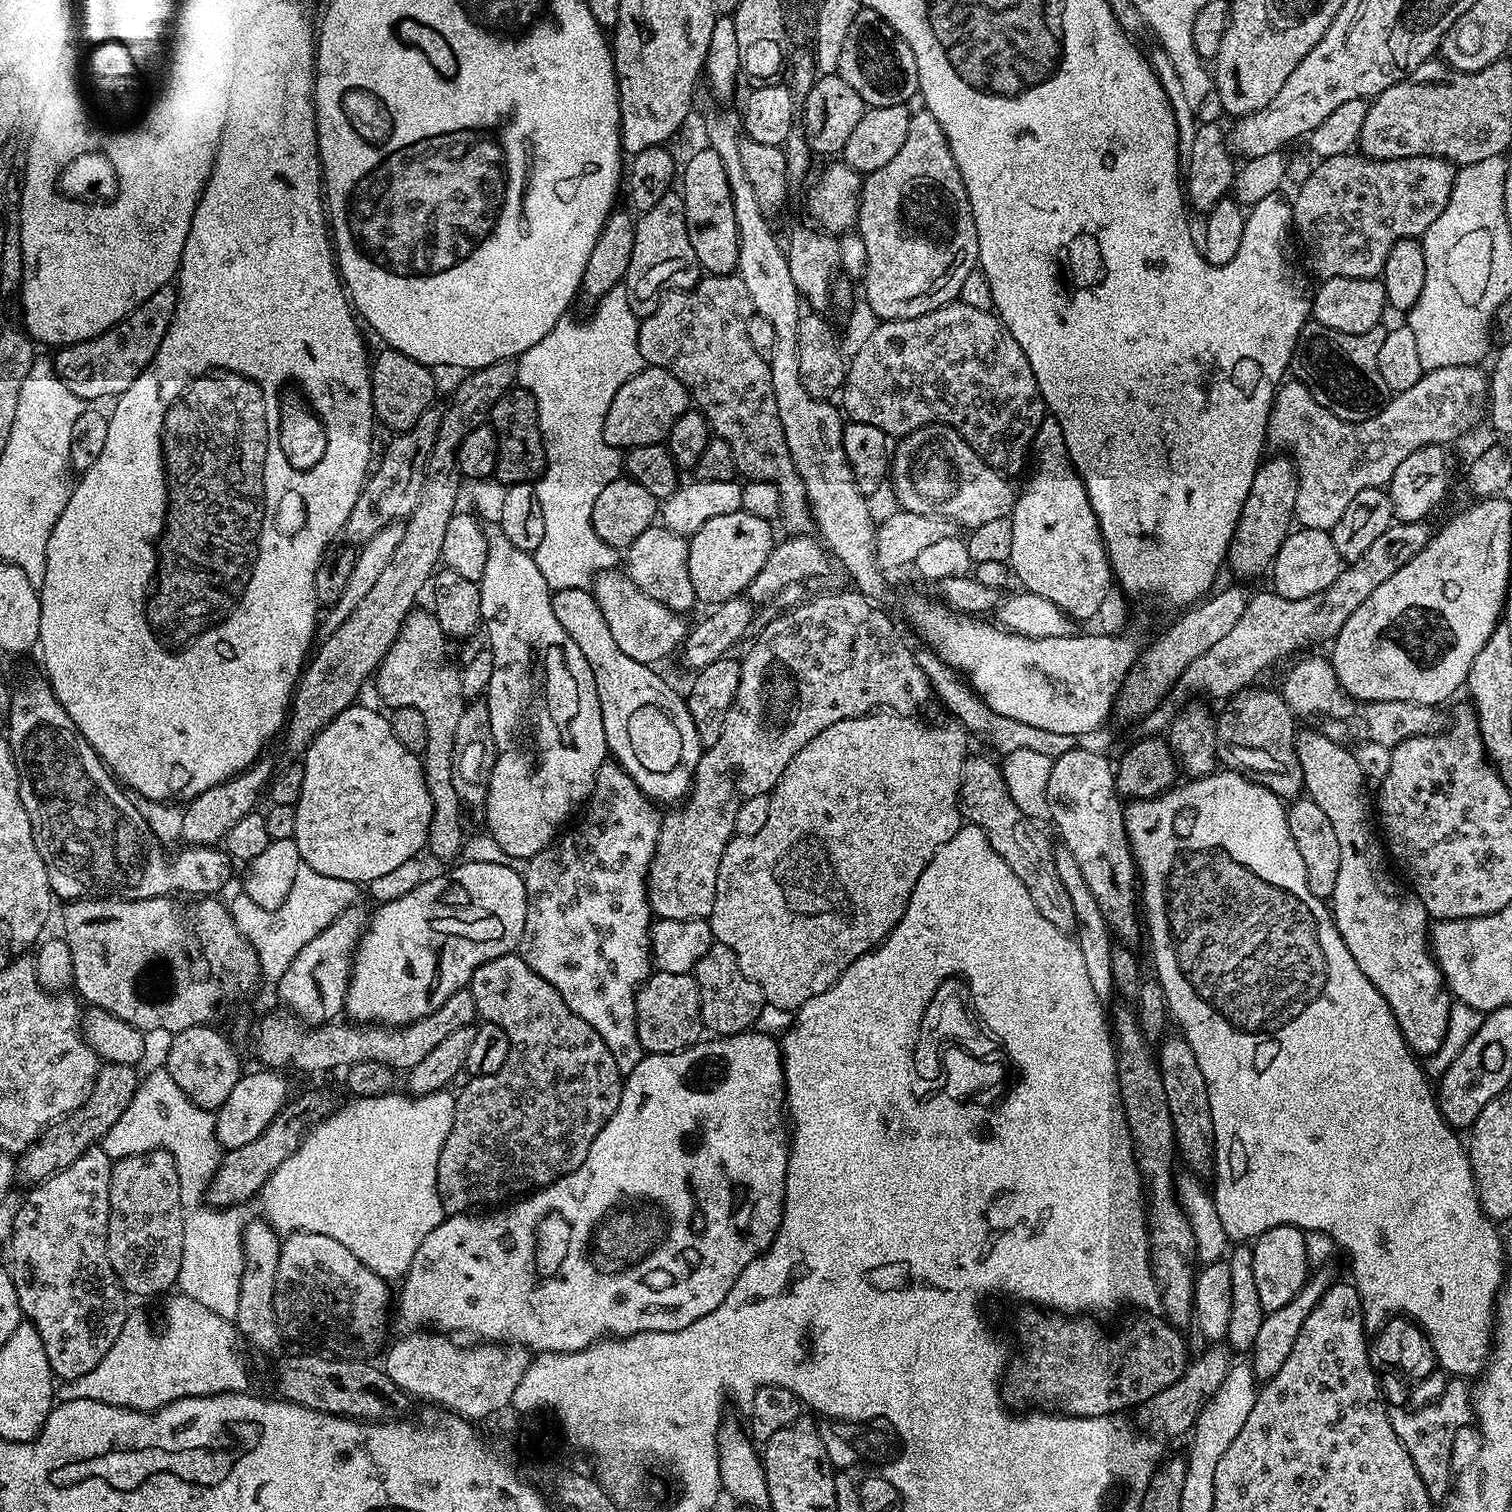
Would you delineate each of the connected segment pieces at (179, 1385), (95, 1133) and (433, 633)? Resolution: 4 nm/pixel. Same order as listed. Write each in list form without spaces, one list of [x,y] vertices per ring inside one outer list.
[[[176,1294],[172,1298],[164,1308],[164,1329],[160,1333],[152,1332],[151,1322],[142,1313],[129,1311],[118,1338],[114,1338],[114,1346],[106,1350],[106,1358],[90,1374],[61,1383],[59,1399],[97,1400],[119,1408],[154,1412],[187,1396],[249,1391],[248,1368],[236,1349],[235,1323],[189,1296]]]
[[[105,1063],[96,1073],[96,1085],[93,1086],[88,1101],[76,1112],[71,1112],[69,1116],[51,1124],[25,1152],[19,1153],[16,1160],[19,1179],[24,1179],[28,1186],[41,1184],[43,1180],[49,1180],[55,1172],[69,1168],[75,1160],[82,1158],[87,1148],[99,1145],[110,1126],[114,1126],[118,1118],[122,1118],[122,1110],[130,1106],[138,1083],[136,1071],[130,1065]]]
[[[413,610],[408,613],[398,638],[385,654],[374,673],[376,692],[388,703],[389,709],[413,708],[426,718],[426,750],[422,754],[424,777],[430,790],[432,817],[428,831],[427,851],[440,860],[452,860],[461,855],[466,831],[460,821],[462,801],[454,790],[454,738],[458,738],[458,722],[466,703],[462,694],[460,668],[448,664],[444,657],[446,637],[442,626],[431,611]]]

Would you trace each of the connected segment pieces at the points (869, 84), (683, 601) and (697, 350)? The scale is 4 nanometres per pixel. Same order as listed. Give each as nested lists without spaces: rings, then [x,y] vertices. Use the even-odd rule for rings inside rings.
[[[861,7],[846,33],[838,74],[858,90],[868,108],[908,104],[911,96],[915,97],[920,90],[914,50],[906,46],[904,39],[877,12],[865,7]]]
[[[653,526],[642,530],[638,538],[626,549],[626,575],[642,590],[650,594],[654,602],[662,602],[670,610],[688,614],[698,604],[694,594],[694,585],[690,582],[690,562],[688,561],[688,540],[674,534],[663,526]]]
[[[711,274],[705,275],[694,285],[693,288],[686,292],[671,292],[666,294],[658,302],[658,306],[654,310],[654,314],[643,317],[639,321],[640,333],[638,334],[638,346],[640,353],[644,359],[645,365],[653,368],[661,368],[670,374],[674,374],[674,378],[678,378],[678,382],[684,384],[684,389],[687,390],[691,403],[701,412],[701,414],[708,419],[708,427],[719,439],[724,440],[730,446],[730,450],[734,450],[734,462],[737,469],[741,473],[745,472],[745,477],[748,480],[771,480],[772,484],[778,488],[780,495],[780,515],[779,519],[784,520],[784,524],[792,534],[804,534],[813,527],[813,515],[809,511],[809,501],[806,492],[806,486],[802,478],[795,469],[794,462],[791,461],[790,449],[786,444],[786,436],[783,434],[782,422],[779,421],[778,405],[775,401],[774,388],[771,385],[771,370],[769,368],[769,361],[758,358],[758,354],[754,354],[754,346],[750,346],[750,334],[746,334],[746,322],[750,322],[754,311],[752,308],[750,293],[746,290],[746,283],[742,278],[733,274],[730,276],[713,276]]]

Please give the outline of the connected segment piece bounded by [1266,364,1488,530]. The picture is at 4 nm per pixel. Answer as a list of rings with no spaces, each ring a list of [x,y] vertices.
[[[1467,364],[1466,366],[1446,366],[1439,368],[1433,372],[1425,372],[1420,377],[1420,381],[1414,386],[1410,386],[1410,390],[1405,392],[1397,392],[1389,399],[1388,403],[1378,414],[1374,414],[1365,420],[1343,420],[1334,414],[1330,414],[1330,410],[1326,410],[1326,406],[1318,406],[1318,402],[1314,402],[1314,394],[1310,394],[1310,390],[1305,384],[1299,384],[1297,380],[1289,379],[1287,382],[1281,383],[1276,390],[1276,397],[1272,399],[1272,413],[1268,416],[1268,430],[1266,440],[1269,445],[1272,444],[1273,449],[1279,450],[1281,453],[1287,454],[1292,463],[1296,466],[1296,477],[1300,479],[1300,493],[1296,498],[1296,515],[1295,523],[1301,528],[1322,528],[1325,530],[1332,529],[1338,522],[1338,518],[1342,518],[1342,510],[1346,510],[1346,506],[1350,506],[1350,501],[1354,499],[1354,494],[1358,494],[1367,488],[1384,488],[1388,483],[1388,479],[1394,474],[1394,470],[1398,470],[1398,465],[1402,463],[1409,454],[1414,454],[1414,450],[1418,450],[1422,446],[1430,446],[1431,444],[1447,445],[1447,440],[1452,440],[1468,423],[1472,420],[1472,415],[1476,412],[1476,407],[1481,407],[1482,401],[1488,394],[1488,376],[1480,373],[1479,367]]]

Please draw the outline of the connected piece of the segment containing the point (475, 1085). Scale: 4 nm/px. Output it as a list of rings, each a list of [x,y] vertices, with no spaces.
[[[505,958],[491,960],[478,966],[478,970],[474,970],[472,975],[470,991],[476,1003],[479,1019],[502,1026],[502,1030],[506,1030],[506,1038],[510,1038],[510,1054],[506,1058],[506,1066],[502,1066],[498,1074],[471,1077],[467,1081],[469,1084],[456,1096],[454,1126],[450,1126],[450,1134],[442,1146],[442,1154],[438,1154],[438,1178],[436,1179],[440,1201],[448,1216],[458,1216],[471,1213],[473,1210],[484,1210],[489,1206],[503,1205],[513,1198],[531,1194],[548,1184],[553,1184],[558,1178],[578,1170],[578,1166],[586,1162],[586,1154],[590,1154],[593,1138],[600,1133],[602,1126],[606,1126],[606,1122],[610,1122],[614,1110],[618,1110],[618,1102],[622,1098],[624,1089],[624,1076],[618,1070],[618,1062],[614,1062],[614,1054],[610,1054],[610,1046],[602,1042],[598,1030],[594,1030],[590,1022],[582,1022],[582,1018],[578,1018],[578,1014],[574,1014],[574,1010],[570,1010],[566,1002],[562,1002],[562,994],[558,994],[558,990],[554,990],[554,986],[550,986],[550,982],[542,978],[542,974],[534,974],[534,970],[530,970],[530,966],[526,966],[524,960]]]

